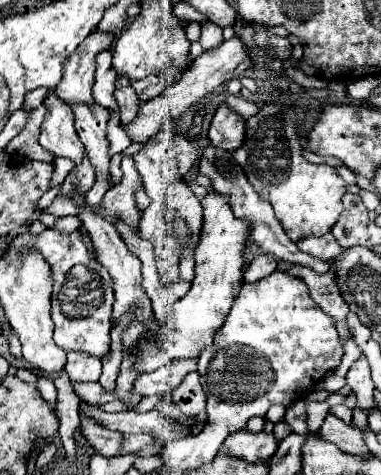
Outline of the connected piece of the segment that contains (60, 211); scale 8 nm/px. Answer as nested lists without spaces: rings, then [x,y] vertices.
[[[59,196],[53,204],[44,210],[46,213],[53,214],[57,217],[79,216],[88,206],[76,206],[70,198]]]

